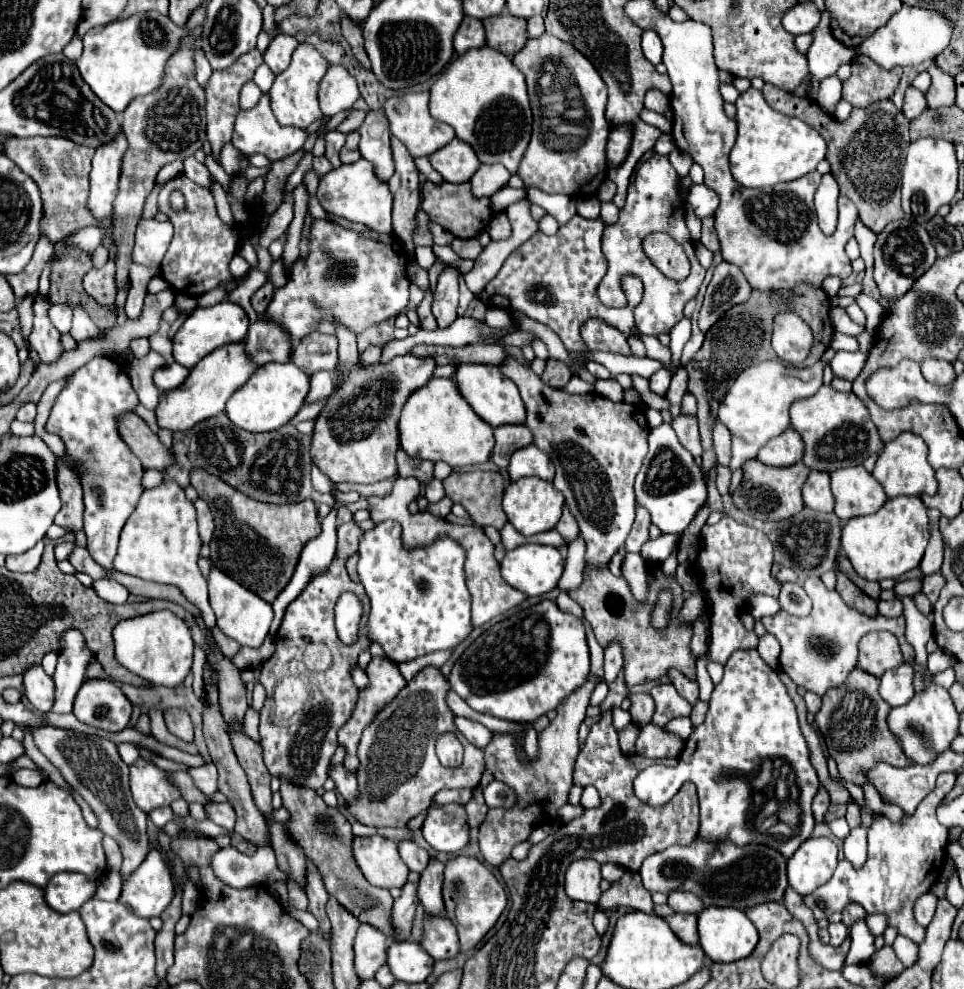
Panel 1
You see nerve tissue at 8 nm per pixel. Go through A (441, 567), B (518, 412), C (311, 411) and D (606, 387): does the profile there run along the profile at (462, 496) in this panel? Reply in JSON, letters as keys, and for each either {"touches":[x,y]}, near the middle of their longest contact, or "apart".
{"A":"apart","B":"apart","C":"apart","D":"apart"}

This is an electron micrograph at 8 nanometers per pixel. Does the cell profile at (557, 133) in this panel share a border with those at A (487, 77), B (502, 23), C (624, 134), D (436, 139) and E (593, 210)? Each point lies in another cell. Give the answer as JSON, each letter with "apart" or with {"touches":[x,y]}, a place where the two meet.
{"A":{"touches":[530,109]},"B":{"touches":[521,49]},"C":{"touches":[605,148]},"D":"apart","E":{"touches":[586,195]}}

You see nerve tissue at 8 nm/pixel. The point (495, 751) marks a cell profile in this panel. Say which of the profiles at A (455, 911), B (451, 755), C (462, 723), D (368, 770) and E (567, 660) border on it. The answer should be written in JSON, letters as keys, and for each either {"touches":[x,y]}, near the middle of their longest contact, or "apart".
{"A":{"touches":[484,861]},"B":"apart","C":{"touches":[488,742]},"D":{"touches":[484,759]},"E":{"touches":[573,691]}}

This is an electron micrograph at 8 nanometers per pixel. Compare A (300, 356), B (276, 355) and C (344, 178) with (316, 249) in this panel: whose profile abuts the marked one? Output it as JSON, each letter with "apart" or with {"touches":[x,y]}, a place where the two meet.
{"A":{"touches":[304,338]},"B":{"touches":[282,328]},"C":{"touches":[379,231]}}

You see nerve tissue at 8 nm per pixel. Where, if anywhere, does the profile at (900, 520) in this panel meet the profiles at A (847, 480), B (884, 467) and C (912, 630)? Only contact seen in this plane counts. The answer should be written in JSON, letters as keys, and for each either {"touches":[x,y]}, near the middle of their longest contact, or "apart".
{"A":{"touches":[866,514]},"B":{"touches":[905,495]},"C":"apart"}

